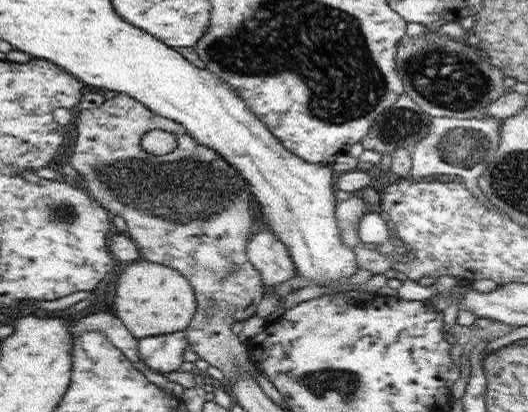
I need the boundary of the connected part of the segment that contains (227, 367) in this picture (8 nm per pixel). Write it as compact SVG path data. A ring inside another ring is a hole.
M119 93L115 97L105 100L102 105L92 109L83 109L75 119L76 129L78 136L76 139L76 150L74 155L72 155L72 167L78 171L80 178L82 178L82 187L90 195L94 195L98 199L98 204L100 204L106 211L108 211L111 216L120 215L127 224L127 229L129 236L137 243L140 253L146 261L152 261L152 263L158 263L171 267L179 271L181 275L184 275L188 282L191 284L193 291L196 295L196 313L192 321L186 327L185 332L188 335L188 343L190 343L190 349L195 351L198 354L200 359L204 359L206 363L210 363L214 367L217 367L224 374L224 379L228 381L231 385L236 379L236 371L238 367L242 367L244 373L248 373L252 379L256 379L258 374L257 367L255 366L254 360L252 359L250 352L248 351L248 346L242 344L238 340L238 334L232 331L232 325L236 321L245 321L249 317L255 315L257 311L257 305L260 303L260 300L265 296L264 283L262 282L261 274L258 272L256 267L252 265L249 257L246 253L246 244L248 244L248 238L252 235L252 209L250 209L250 201L254 200L254 195L249 191L247 182L239 175L239 172L236 172L230 164L224 161L223 158L220 158L216 153L198 153L198 144L196 141L192 140L192 137L188 135L188 131L184 129L183 125L177 123L177 121L170 120L166 117L154 113L142 105L140 101L136 101L134 97L126 95L126 93ZM150 129L163 129L164 131L169 131L174 134L176 138L177 146L176 150L168 153L167 155L153 155L152 153L144 151L142 146L140 146L140 139L150 131Z

